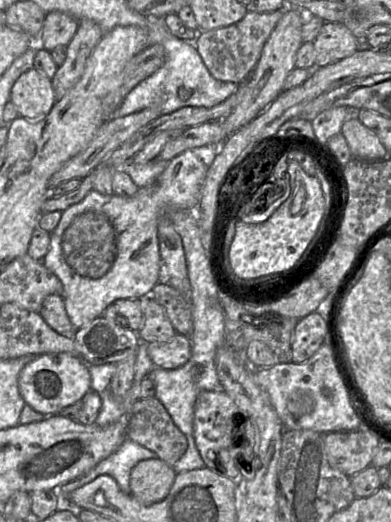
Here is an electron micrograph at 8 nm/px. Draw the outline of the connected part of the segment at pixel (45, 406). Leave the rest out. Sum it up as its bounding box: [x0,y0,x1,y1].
[18,353,91,417]

